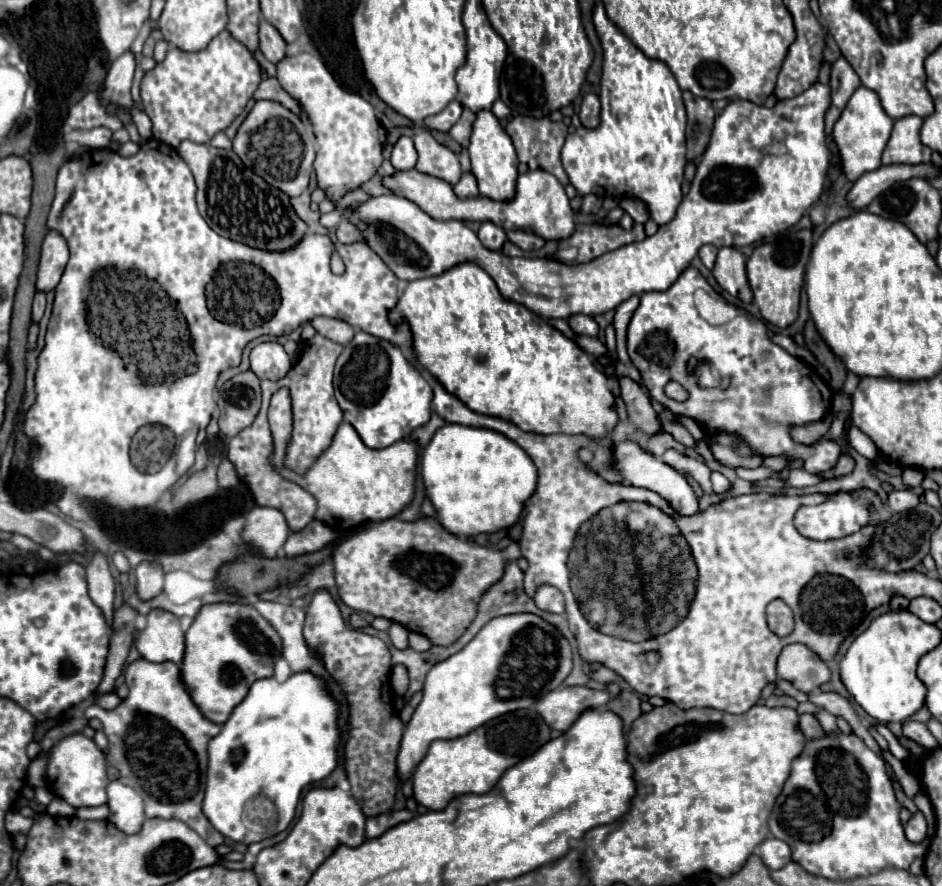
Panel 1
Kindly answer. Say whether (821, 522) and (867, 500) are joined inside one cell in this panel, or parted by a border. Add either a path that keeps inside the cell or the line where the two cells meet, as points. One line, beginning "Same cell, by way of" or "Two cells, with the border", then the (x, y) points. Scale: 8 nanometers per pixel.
Same cell, by way of (820, 525), (827, 530), (833, 518)

